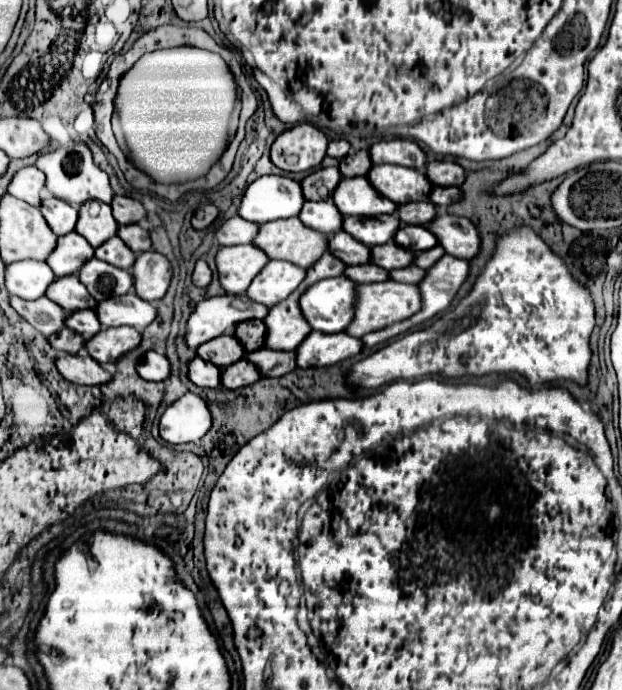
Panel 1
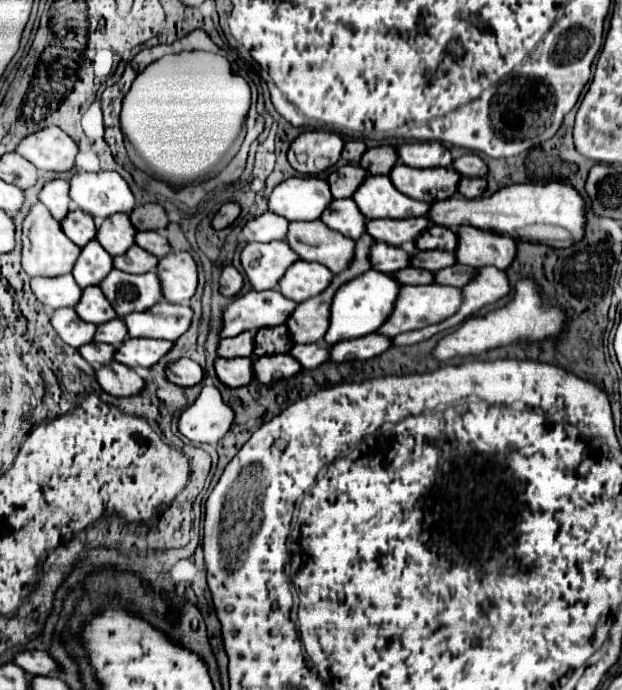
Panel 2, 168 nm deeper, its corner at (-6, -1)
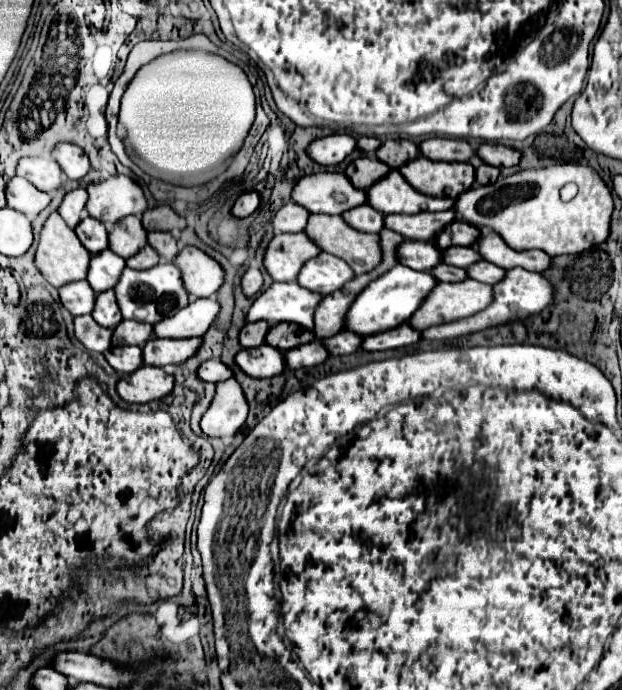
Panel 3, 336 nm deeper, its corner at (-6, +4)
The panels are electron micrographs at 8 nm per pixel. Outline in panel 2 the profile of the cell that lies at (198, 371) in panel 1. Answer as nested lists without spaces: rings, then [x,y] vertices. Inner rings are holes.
[[[216,359],[214,363],[218,379],[228,385],[228,387],[242,387],[248,385],[254,375],[252,375],[252,359]]]

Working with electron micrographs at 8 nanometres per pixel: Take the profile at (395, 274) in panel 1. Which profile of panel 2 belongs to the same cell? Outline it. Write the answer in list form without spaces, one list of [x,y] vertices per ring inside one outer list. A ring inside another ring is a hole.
[[[456,263],[456,265],[450,265],[448,269],[438,269],[438,271],[434,271],[434,273],[436,273],[436,283],[462,287],[462,285],[466,285],[466,283],[472,279],[474,269],[468,267],[468,265]]]

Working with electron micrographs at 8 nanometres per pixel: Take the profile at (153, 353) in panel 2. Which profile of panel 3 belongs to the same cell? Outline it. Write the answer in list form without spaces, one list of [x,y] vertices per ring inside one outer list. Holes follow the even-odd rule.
[[[152,338],[144,346],[144,362],[150,366],[184,364],[188,358],[198,354],[200,346],[202,346],[202,338],[186,338],[186,340]]]

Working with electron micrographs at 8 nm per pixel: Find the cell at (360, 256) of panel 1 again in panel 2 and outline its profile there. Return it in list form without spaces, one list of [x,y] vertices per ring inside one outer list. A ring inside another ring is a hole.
[[[378,243],[372,245],[372,269],[382,271],[382,273],[394,273],[398,269],[408,267],[408,253],[400,247],[392,247],[388,243]]]

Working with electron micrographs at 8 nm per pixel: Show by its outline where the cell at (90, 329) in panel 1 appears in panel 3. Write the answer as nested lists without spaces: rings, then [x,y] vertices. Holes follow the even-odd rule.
[[[124,320],[114,328],[114,344],[120,346],[144,346],[144,340],[150,340],[154,336],[152,324],[136,322],[136,320]]]

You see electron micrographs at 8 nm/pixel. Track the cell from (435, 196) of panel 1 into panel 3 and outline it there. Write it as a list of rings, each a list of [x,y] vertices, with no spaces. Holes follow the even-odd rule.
[[[482,162],[478,168],[476,168],[476,180],[478,180],[480,184],[496,182],[498,174],[500,174],[500,168],[496,168],[496,166],[490,166],[490,164],[484,164],[484,162]]]

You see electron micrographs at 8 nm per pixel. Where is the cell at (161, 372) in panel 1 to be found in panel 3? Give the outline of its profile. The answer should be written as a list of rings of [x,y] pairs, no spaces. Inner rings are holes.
[[[208,360],[198,368],[198,376],[206,382],[222,382],[222,380],[232,378],[234,372],[230,366],[222,364],[220,360]]]

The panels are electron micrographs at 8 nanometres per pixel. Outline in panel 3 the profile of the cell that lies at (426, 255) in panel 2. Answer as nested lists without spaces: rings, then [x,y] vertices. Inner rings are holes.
[[[452,246],[448,250],[444,250],[442,254],[442,262],[452,264],[452,266],[460,266],[460,268],[468,268],[476,262],[480,262],[480,252],[476,252],[476,248],[472,246]]]

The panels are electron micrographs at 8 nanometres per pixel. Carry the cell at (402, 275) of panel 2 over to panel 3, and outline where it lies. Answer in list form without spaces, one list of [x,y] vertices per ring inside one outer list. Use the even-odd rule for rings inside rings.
[[[438,264],[436,268],[430,270],[430,274],[438,280],[438,282],[462,282],[468,278],[464,268],[458,266],[450,266],[450,264]]]

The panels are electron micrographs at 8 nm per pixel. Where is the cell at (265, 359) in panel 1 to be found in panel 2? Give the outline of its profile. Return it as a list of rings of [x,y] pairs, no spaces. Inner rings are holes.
[[[294,345],[290,349],[290,357],[296,357],[300,361],[302,369],[312,369],[318,367],[320,363],[328,361],[328,349],[320,349],[318,345]]]

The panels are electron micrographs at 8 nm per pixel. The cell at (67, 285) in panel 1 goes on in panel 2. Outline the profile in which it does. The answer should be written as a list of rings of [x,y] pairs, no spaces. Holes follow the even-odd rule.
[[[90,285],[88,289],[84,289],[82,297],[80,297],[80,301],[76,303],[74,309],[76,309],[80,319],[94,323],[94,325],[106,323],[106,321],[116,317],[116,311],[106,301],[106,297],[104,297],[104,293],[100,291],[98,285]]]

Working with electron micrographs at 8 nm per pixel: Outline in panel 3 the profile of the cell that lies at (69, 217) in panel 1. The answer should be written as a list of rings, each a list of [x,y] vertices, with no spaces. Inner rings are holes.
[[[86,216],[78,224],[76,234],[78,234],[80,242],[84,244],[84,248],[90,250],[90,254],[100,254],[102,250],[108,248],[108,232],[106,232],[104,224],[100,224],[100,220],[92,220],[90,216]]]

